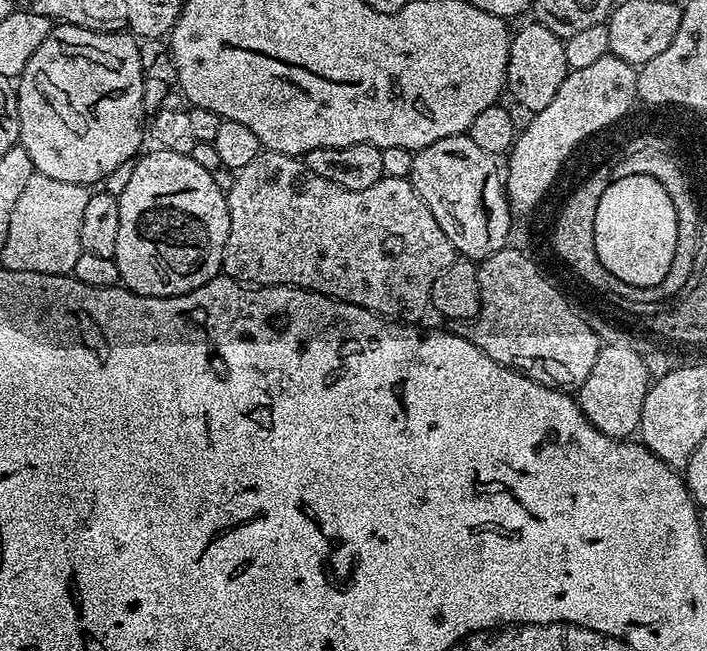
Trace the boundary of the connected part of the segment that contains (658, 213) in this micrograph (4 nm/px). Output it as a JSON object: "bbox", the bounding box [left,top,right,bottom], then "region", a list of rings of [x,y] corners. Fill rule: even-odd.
{"bbox":[594,174,677,288],"region":[[[646,174],[619,178],[600,196],[594,214],[594,246],[602,266],[624,284],[650,288],[662,282],[672,270],[677,234],[674,203],[662,184]]]}

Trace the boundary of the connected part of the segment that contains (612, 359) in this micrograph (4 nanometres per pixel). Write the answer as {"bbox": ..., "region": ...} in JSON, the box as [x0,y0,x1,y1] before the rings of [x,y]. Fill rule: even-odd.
{"bbox":[578,346,650,440],"region":[[[603,346],[594,366],[586,377],[586,382],[578,390],[578,403],[584,417],[602,434],[614,440],[631,437],[639,429],[642,418],[642,402],[650,387],[650,377],[646,362],[634,354],[634,350],[625,350],[619,346]]]}

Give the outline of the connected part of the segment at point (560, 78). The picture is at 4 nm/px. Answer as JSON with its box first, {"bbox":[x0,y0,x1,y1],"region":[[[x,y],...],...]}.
{"bbox":[506,22,569,113],"region":[[[529,22],[512,32],[506,85],[512,100],[522,102],[533,113],[546,110],[546,106],[550,106],[554,99],[554,94],[558,94],[558,86],[562,86],[569,71],[564,40],[554,34],[554,30],[546,30],[546,26]]]}

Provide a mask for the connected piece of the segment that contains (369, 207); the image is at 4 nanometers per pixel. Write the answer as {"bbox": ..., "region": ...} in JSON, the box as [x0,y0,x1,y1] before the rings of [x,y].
{"bbox":[222,150,458,322],"region":[[[267,150],[261,151],[260,156],[254,158],[254,162],[250,162],[250,166],[239,169],[235,176],[236,181],[230,186],[227,185],[226,188],[230,234],[228,235],[228,245],[224,248],[222,272],[223,275],[230,276],[233,280],[241,281],[249,286],[293,284],[296,288],[305,288],[323,296],[332,296],[335,300],[350,302],[354,306],[362,306],[366,310],[376,313],[377,316],[390,320],[420,322],[424,311],[429,311],[432,302],[434,278],[438,278],[438,274],[442,274],[442,270],[446,270],[446,266],[450,266],[458,258],[458,253],[453,248],[450,238],[446,238],[446,234],[442,234],[442,226],[438,226],[438,222],[434,222],[434,214],[430,214],[426,202],[422,202],[422,198],[414,190],[411,179],[403,180],[384,175],[367,190],[346,190],[334,182],[326,182],[326,178],[318,178],[318,174],[314,174],[314,170],[310,170],[304,165],[303,159]]]}

